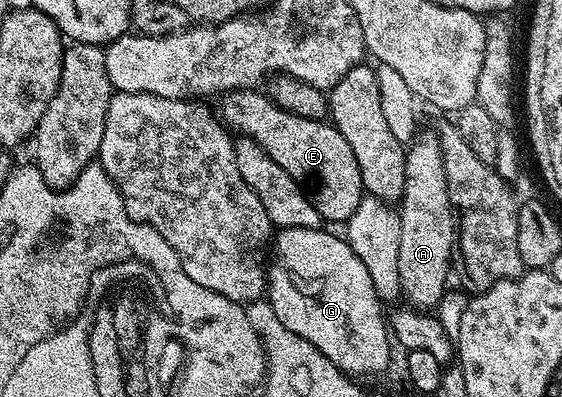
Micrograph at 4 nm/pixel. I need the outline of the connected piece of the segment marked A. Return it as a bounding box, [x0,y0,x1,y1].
[399,137,455,312]

